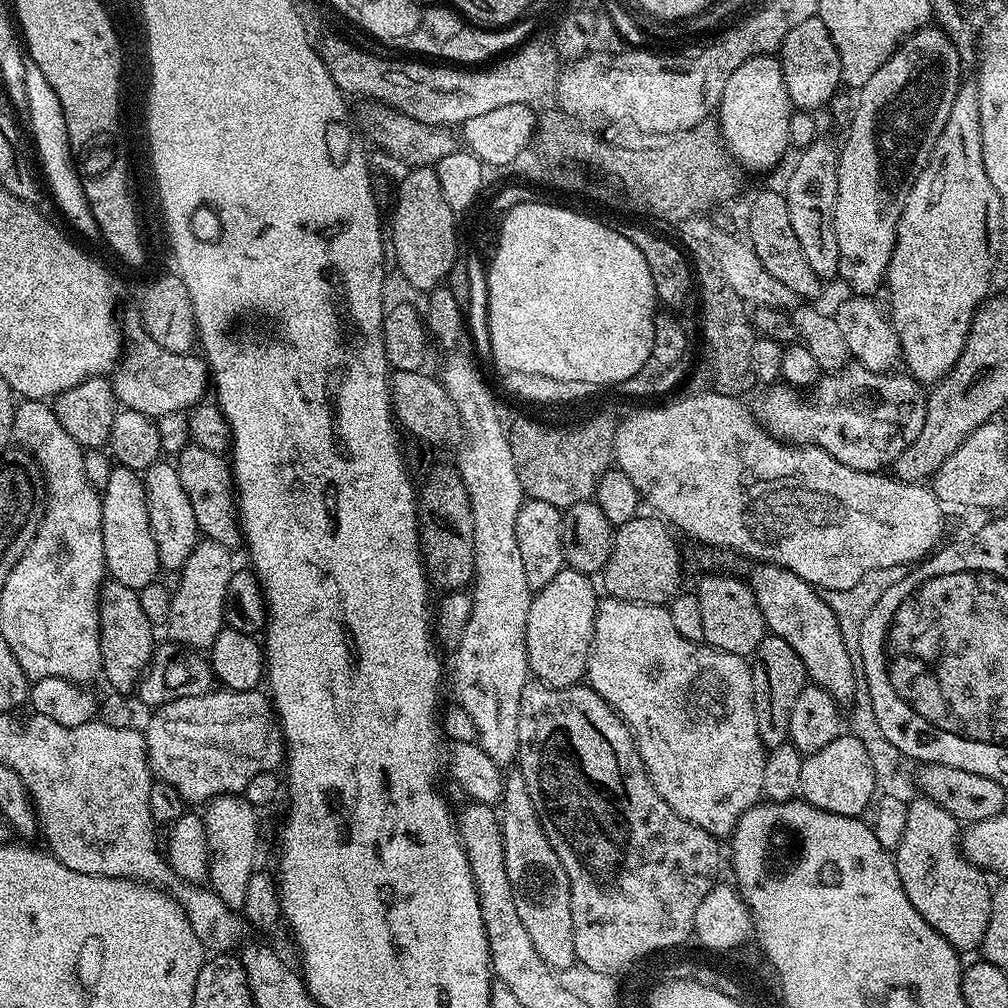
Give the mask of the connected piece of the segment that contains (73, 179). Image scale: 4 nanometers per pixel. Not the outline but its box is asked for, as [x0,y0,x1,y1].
[25,59,100,239]

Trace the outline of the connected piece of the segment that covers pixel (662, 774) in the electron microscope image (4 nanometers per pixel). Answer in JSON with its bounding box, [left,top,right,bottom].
[586,598,766,837]

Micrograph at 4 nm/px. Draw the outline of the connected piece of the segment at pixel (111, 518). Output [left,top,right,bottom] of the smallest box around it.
[100,467,161,590]

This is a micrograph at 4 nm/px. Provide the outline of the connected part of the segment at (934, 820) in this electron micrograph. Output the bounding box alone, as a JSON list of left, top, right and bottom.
[894,794,993,954]

